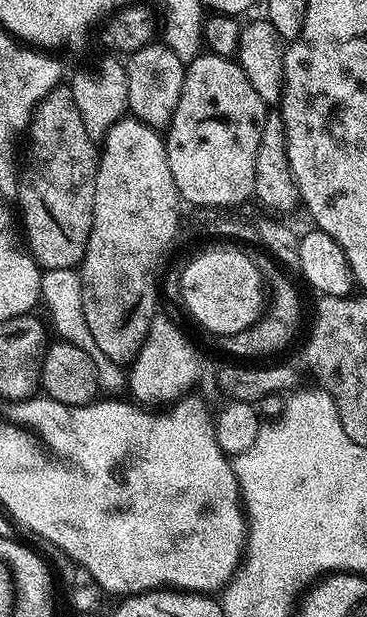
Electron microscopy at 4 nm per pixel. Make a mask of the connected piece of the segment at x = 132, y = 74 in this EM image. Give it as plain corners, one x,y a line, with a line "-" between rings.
163,41
147,44
147,46
131,53
125,62
130,114
158,131
168,128
175,113
175,107
178,106
179,96
182,95
186,64

